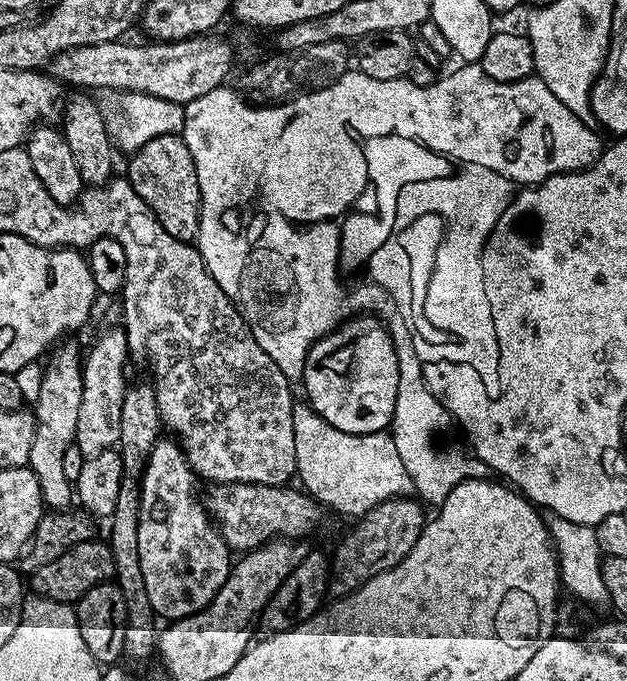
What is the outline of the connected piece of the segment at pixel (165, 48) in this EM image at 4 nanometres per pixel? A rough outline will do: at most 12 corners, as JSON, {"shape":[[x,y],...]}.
{"shape":[[231,43],[78,46],[50,72],[76,90],[186,105],[221,87]]}

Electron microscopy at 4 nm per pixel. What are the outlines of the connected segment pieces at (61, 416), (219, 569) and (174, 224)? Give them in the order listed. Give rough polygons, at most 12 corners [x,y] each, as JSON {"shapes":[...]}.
{"shapes":[[[57,343],[34,401],[27,467],[45,505],[67,509],[62,461],[76,443],[82,350]],[[172,438],[140,477],[138,557],[168,622],[234,563]],[[179,135],[131,153],[126,178],[166,234],[200,231],[200,187]]]}

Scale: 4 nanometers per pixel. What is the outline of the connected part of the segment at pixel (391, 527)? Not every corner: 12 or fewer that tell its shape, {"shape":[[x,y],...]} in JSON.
{"shape":[[416,498],[359,517],[330,560],[340,598],[398,566],[426,523]]}

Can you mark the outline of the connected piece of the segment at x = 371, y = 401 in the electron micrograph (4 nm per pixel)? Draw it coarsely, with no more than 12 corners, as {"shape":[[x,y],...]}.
{"shape":[[377,317],[304,354],[307,403],[346,434],[385,431],[402,387]]}

